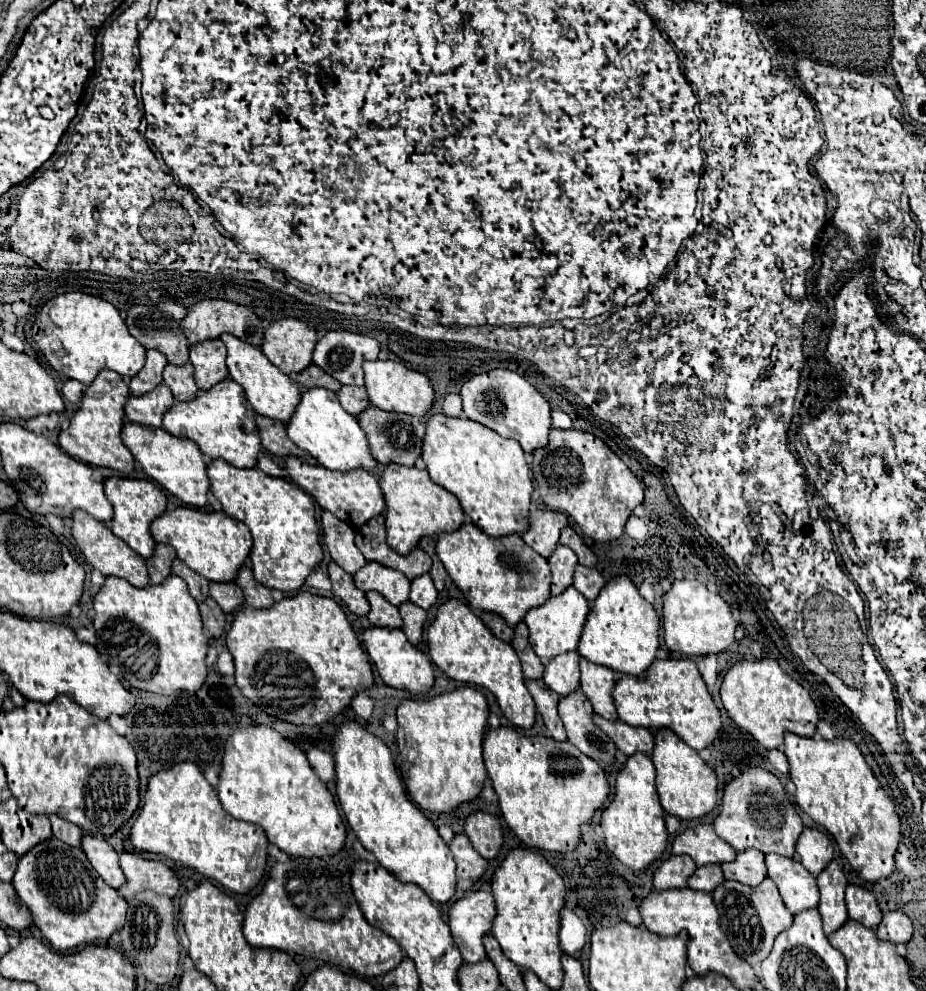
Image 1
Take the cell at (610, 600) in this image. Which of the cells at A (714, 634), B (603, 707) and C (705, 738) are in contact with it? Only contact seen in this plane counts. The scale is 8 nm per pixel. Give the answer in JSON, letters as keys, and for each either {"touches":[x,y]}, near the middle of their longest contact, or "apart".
{"A":{"touches":[660,625]},"B":{"touches":[599,664]},"C":{"touches":[641,673]}}

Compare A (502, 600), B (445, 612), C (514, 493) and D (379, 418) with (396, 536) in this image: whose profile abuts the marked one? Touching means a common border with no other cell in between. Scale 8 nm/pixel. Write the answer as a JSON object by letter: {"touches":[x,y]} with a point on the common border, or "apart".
{"A":{"touches":[451,531]},"B":"apart","C":{"touches":[448,491]},"D":{"touches":[399,464]}}

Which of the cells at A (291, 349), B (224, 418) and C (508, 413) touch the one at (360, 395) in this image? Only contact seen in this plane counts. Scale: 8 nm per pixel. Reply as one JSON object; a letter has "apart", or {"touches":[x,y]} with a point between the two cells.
{"A":"apart","B":"apart","C":"apart"}

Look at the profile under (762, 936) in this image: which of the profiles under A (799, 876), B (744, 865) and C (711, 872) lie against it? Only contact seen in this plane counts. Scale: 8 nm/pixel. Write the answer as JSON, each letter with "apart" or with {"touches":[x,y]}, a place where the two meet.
{"A":{"touches":[780,894]},"B":{"touches":[745,884]},"C":{"touches":[719,885]}}

